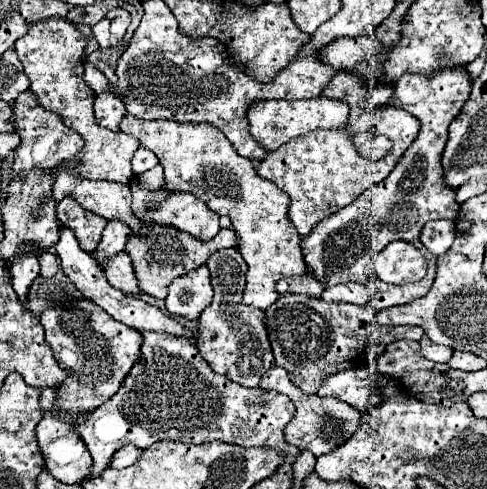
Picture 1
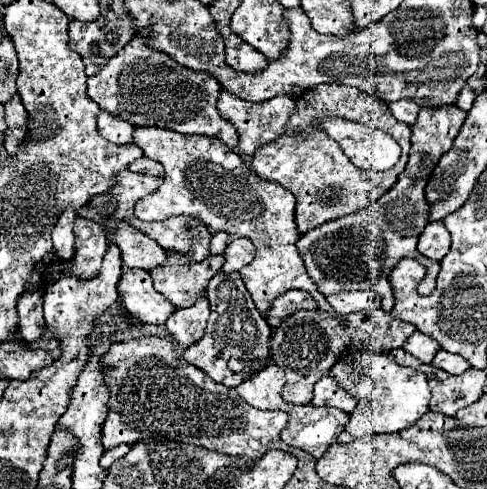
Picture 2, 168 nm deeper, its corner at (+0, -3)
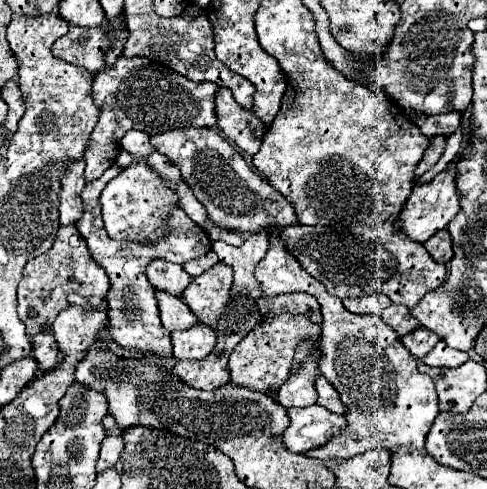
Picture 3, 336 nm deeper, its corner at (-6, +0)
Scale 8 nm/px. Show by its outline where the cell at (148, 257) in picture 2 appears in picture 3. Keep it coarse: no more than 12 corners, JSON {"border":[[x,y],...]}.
{"border":[[165,259],[147,265],[149,283],[171,295],[181,295],[191,275]]}

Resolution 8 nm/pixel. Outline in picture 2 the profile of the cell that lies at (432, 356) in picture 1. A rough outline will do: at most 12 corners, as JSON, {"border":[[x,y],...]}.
{"border":[[423,332],[405,340],[405,352],[423,364],[433,360],[439,344]]}

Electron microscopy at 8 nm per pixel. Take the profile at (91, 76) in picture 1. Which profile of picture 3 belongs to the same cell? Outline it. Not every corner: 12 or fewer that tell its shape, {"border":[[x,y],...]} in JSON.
{"border":[[119,55],[93,79],[101,107],[85,179],[125,131],[217,127],[215,83]]}

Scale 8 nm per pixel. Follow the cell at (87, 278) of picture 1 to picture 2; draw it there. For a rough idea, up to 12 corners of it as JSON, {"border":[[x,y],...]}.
{"border":[[75,210],[61,212],[53,228],[53,246],[61,260],[73,252]]}

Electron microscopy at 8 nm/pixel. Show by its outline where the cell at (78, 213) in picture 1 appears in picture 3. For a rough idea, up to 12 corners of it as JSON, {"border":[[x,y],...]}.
{"border":[[75,225],[23,269],[33,337],[67,305],[99,305],[109,277]]}

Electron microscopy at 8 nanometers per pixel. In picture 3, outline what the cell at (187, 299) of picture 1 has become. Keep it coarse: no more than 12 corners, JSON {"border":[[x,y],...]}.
{"border":[[205,323],[173,331],[173,355],[199,359],[211,353],[217,335]]}

